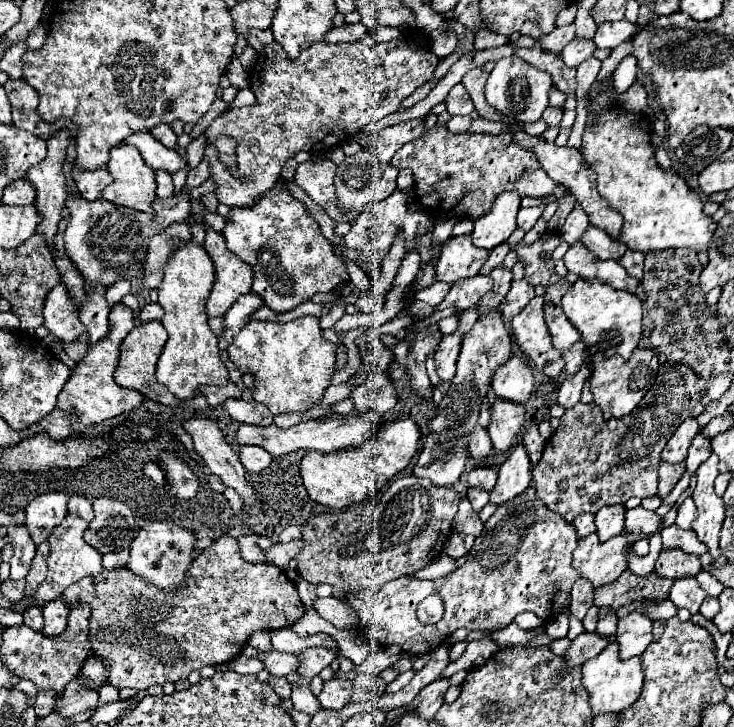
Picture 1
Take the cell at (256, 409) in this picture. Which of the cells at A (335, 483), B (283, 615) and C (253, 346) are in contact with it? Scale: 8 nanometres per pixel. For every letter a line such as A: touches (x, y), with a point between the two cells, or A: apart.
A: apart
B: apart
C: touches (265, 405)

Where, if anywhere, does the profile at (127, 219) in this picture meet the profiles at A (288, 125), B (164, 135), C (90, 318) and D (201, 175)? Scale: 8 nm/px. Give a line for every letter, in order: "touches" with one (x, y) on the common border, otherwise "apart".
A: touches (214, 183)
B: apart
C: touches (95, 286)
D: touches (197, 185)

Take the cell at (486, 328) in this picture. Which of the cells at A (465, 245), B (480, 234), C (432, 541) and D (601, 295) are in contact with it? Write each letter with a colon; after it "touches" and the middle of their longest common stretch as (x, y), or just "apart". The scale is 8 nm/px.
A: apart
B: apart
C: touches (431, 481)
D: apart

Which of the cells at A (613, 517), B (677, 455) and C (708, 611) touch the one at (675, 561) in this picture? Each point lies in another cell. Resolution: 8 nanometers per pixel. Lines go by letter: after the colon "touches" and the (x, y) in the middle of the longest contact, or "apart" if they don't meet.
A: apart
B: apart
C: apart

